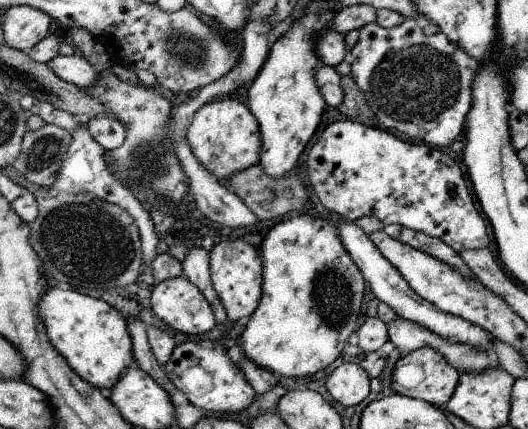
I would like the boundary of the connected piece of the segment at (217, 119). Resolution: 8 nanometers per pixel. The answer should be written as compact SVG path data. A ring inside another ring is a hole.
M212 99L198 108L185 135L196 160L226 187L234 174L259 163L262 140L258 120L237 100Z

